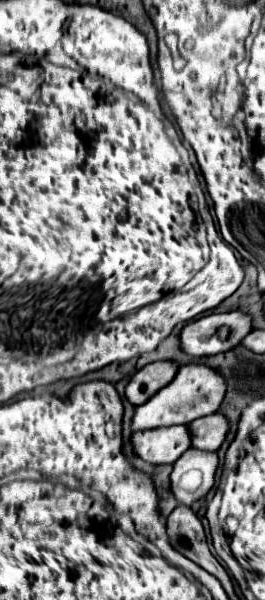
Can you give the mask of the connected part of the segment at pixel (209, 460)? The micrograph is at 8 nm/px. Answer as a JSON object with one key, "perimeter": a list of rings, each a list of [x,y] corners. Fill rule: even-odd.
{"perimeter":[[[190,448],[186,450],[174,464],[174,472],[170,476],[172,480],[172,492],[178,498],[180,504],[190,506],[194,500],[202,498],[208,494],[208,490],[214,486],[214,474],[218,468],[218,454],[216,452],[206,452],[206,450],[198,450],[198,448]],[[190,470],[198,470],[202,474],[202,482],[196,490],[188,492],[180,486],[180,480],[190,472]]]}

